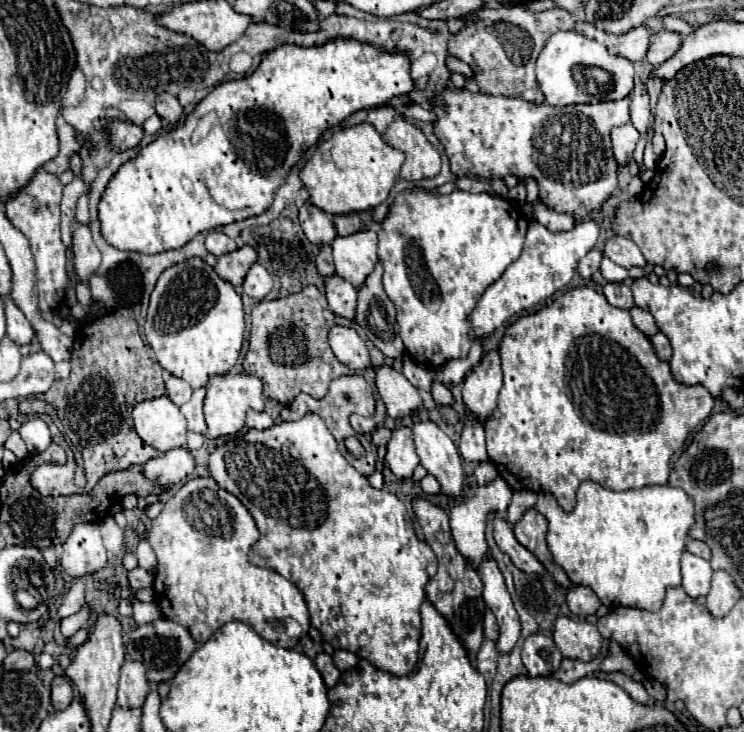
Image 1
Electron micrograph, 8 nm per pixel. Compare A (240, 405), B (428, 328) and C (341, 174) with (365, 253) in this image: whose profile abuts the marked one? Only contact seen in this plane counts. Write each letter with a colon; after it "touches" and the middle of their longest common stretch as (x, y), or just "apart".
A: apart
B: touches (377, 247)
C: apart

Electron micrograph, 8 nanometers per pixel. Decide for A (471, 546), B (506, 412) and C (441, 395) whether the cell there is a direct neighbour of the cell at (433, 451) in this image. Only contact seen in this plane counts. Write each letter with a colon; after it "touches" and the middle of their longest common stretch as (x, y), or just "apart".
A: touches (461, 491)
B: apart
C: apart

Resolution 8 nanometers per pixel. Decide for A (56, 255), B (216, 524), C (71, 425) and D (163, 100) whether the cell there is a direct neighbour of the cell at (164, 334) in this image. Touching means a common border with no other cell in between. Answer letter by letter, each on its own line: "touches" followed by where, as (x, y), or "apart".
A: apart
B: apart
C: touches (153, 356)
D: apart

